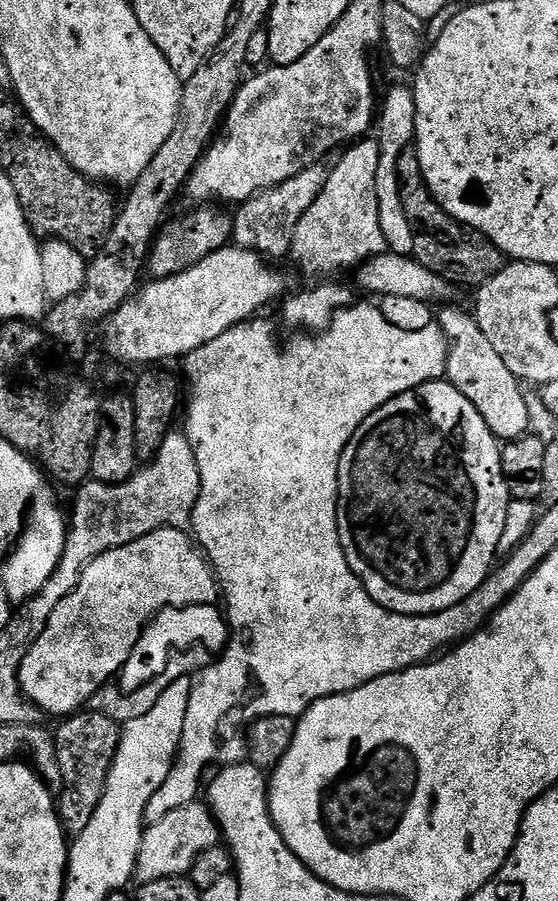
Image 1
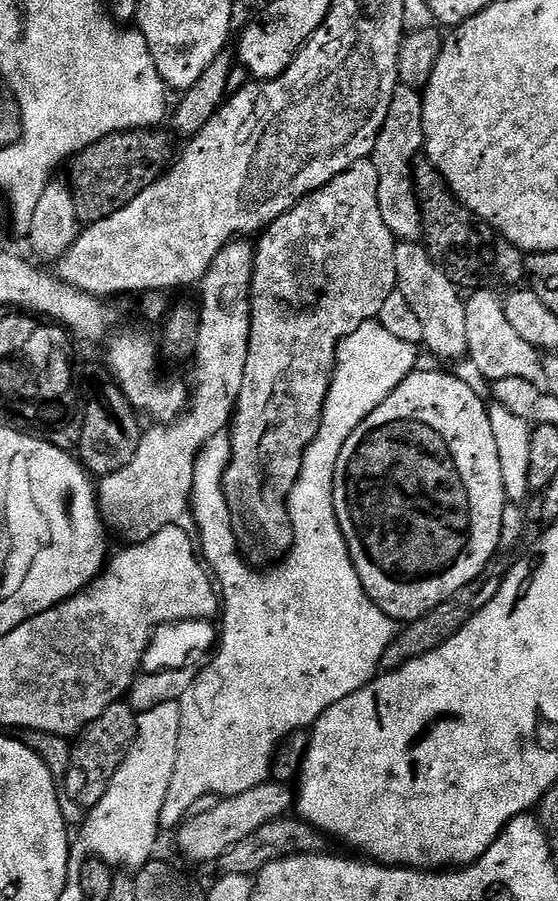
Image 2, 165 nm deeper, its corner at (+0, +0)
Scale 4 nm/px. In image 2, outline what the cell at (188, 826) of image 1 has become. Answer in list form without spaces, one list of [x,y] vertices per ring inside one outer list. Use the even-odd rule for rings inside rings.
[[[265,782],[249,792],[221,799],[205,812],[197,811],[191,818],[185,819],[175,833],[176,844],[180,847],[181,854],[188,860],[197,860],[200,864],[206,863],[207,860],[219,861],[220,856],[226,854],[226,850],[230,850],[230,846],[242,842],[242,838],[250,838],[254,830],[258,830],[269,820],[283,817],[287,813],[284,811],[291,804],[293,807],[294,796],[288,791],[290,788],[287,784]]]

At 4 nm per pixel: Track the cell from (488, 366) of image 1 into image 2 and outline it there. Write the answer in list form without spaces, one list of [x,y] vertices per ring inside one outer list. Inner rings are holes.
[[[397,243],[394,254],[396,287],[410,302],[422,321],[423,347],[429,348],[436,356],[444,360],[456,360],[463,357],[468,350],[466,342],[466,300],[461,289],[432,261],[423,243]]]

